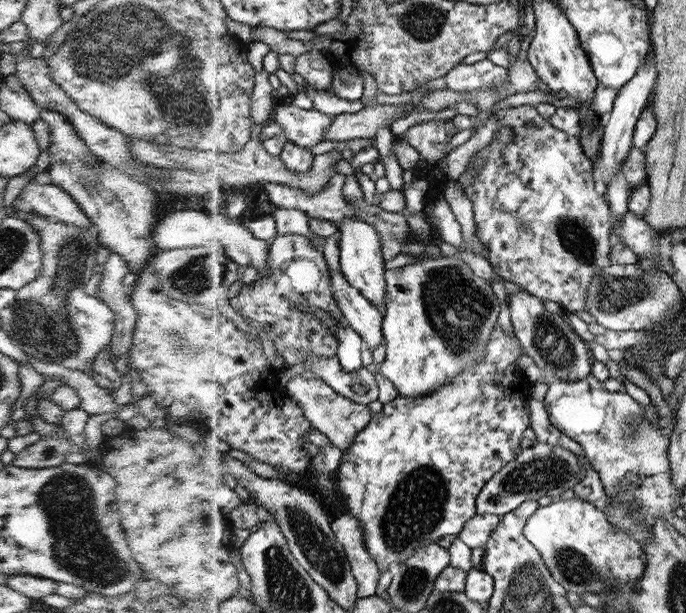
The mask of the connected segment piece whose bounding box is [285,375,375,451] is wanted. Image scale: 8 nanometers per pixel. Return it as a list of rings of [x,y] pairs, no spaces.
[[[292,377],[286,383],[286,392],[304,408],[304,416],[312,422],[312,426],[330,438],[332,445],[348,450],[358,440],[360,432],[372,423],[375,413],[371,405],[360,404],[347,396],[336,392],[325,380],[320,378]]]

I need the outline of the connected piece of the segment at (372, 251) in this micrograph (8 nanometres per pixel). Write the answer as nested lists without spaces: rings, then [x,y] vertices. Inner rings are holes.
[[[348,217],[341,223],[342,233],[342,254],[340,270],[348,277],[352,286],[360,289],[378,309],[386,312],[388,298],[388,284],[386,257],[383,251],[383,244],[377,226],[360,220],[359,218]]]

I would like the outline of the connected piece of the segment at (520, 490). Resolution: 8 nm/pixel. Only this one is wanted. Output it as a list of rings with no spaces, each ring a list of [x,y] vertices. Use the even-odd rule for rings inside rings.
[[[536,442],[531,447],[522,449],[512,462],[504,465],[485,484],[477,496],[477,514],[495,514],[501,517],[526,501],[537,501],[541,496],[558,498],[565,490],[573,489],[580,482],[580,476],[582,466],[572,450]]]

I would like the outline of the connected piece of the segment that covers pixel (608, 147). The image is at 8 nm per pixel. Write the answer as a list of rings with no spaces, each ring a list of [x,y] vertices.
[[[650,57],[645,60],[644,65],[640,66],[632,80],[628,81],[625,84],[626,86],[622,86],[618,91],[609,118],[604,122],[600,155],[600,164],[604,166],[604,171],[602,172],[602,178],[600,178],[600,184],[597,184],[597,189],[602,194],[606,192],[607,184],[615,177],[623,160],[628,156],[630,147],[633,145],[633,132],[636,121],[640,113],[648,108],[648,100],[650,100],[650,94],[653,94],[656,81],[655,58]]]

